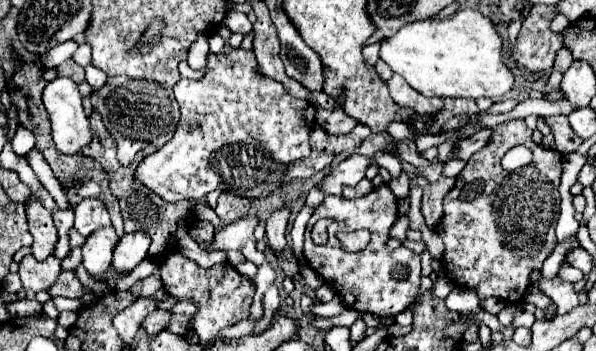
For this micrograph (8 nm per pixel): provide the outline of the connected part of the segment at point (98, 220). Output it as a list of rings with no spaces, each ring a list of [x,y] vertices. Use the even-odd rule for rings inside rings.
[[[85,198],[81,204],[73,208],[73,212],[75,212],[75,230],[85,238],[101,226],[111,226],[109,212],[97,198]]]

